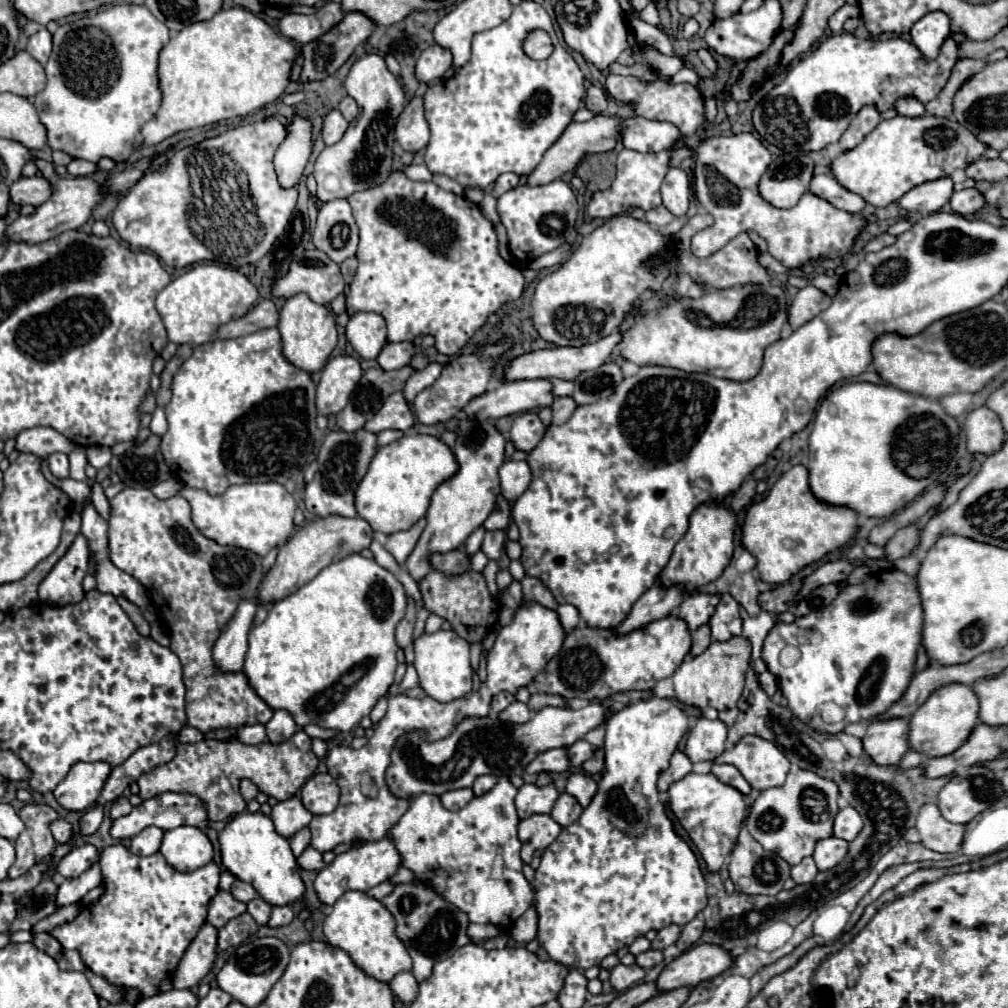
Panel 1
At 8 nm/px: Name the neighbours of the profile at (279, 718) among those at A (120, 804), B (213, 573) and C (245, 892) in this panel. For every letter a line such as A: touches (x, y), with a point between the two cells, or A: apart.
A: apart
B: touches (269, 719)
C: apart

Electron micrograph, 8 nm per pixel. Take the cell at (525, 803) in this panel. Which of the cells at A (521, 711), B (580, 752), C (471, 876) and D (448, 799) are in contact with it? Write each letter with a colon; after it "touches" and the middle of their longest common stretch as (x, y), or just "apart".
A: apart
B: apart
C: touches (515, 805)
D: apart

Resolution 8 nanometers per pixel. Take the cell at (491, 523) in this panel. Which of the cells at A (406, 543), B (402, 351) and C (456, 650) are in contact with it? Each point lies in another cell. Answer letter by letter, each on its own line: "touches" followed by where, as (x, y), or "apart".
A: apart
B: apart
C: apart

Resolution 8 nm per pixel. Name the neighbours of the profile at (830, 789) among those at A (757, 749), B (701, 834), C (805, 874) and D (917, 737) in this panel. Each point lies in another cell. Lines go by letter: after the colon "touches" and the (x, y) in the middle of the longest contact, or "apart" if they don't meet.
A: touches (779, 785)
B: touches (745, 817)
C: touches (801, 860)
D: apart

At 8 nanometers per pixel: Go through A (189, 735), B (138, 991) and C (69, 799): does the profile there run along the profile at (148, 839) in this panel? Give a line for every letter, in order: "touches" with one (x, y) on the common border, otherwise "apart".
A: apart
B: touches (141, 855)
C: apart

